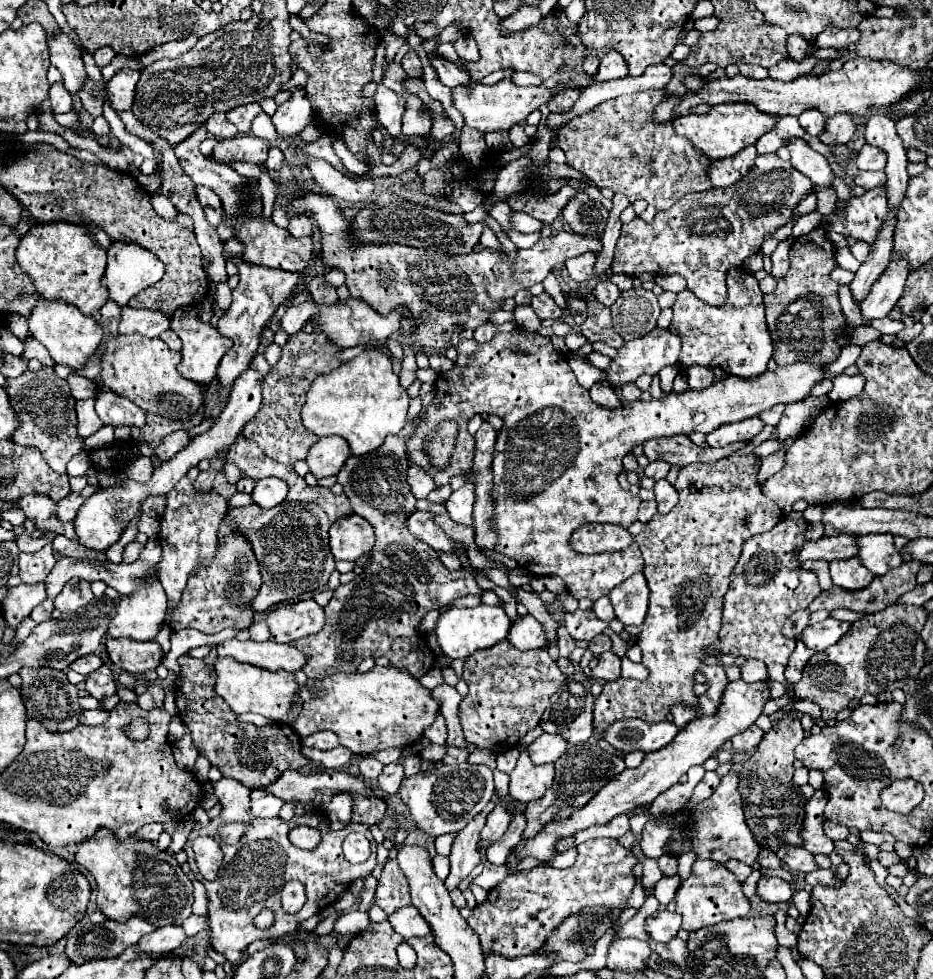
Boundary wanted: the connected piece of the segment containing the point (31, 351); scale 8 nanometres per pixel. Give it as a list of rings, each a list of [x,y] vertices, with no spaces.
[[[32,335],[24,339],[24,353],[22,353],[22,359],[38,359],[42,365],[48,365],[48,367],[54,365],[50,353],[48,353]]]

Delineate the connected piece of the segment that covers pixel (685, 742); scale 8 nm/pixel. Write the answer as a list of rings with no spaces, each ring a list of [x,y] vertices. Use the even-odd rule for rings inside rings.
[[[744,681],[728,683],[720,709],[714,717],[700,717],[700,719],[690,721],[684,729],[680,729],[680,733],[674,737],[672,745],[666,745],[664,749],[658,749],[656,753],[646,753],[644,761],[636,769],[624,769],[622,773],[612,777],[612,781],[608,781],[608,785],[604,785],[582,809],[574,811],[568,819],[546,823],[534,837],[522,839],[510,851],[510,855],[516,855],[518,859],[536,857],[542,863],[550,863],[552,857],[556,855],[556,845],[562,839],[574,837],[582,829],[608,825],[616,815],[628,813],[640,805],[650,805],[662,791],[676,785],[678,779],[682,775],[686,775],[686,771],[690,767],[702,765],[722,743],[726,743],[736,733],[748,729],[762,715],[762,707],[768,699],[770,699],[768,683],[744,683]]]

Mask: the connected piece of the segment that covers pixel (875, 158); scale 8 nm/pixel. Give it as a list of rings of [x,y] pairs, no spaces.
[[[864,145],[856,157],[856,167],[864,171],[880,171],[886,167],[886,153],[882,149],[876,149],[872,145]]]

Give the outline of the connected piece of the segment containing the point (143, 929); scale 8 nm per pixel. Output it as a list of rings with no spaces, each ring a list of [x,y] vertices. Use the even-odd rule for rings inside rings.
[[[130,917],[126,923],[106,919],[100,925],[86,923],[80,929],[80,923],[68,933],[66,955],[72,963],[84,963],[90,959],[106,959],[120,955],[126,947],[136,945],[138,939],[146,933],[152,933],[156,927],[142,917]]]

